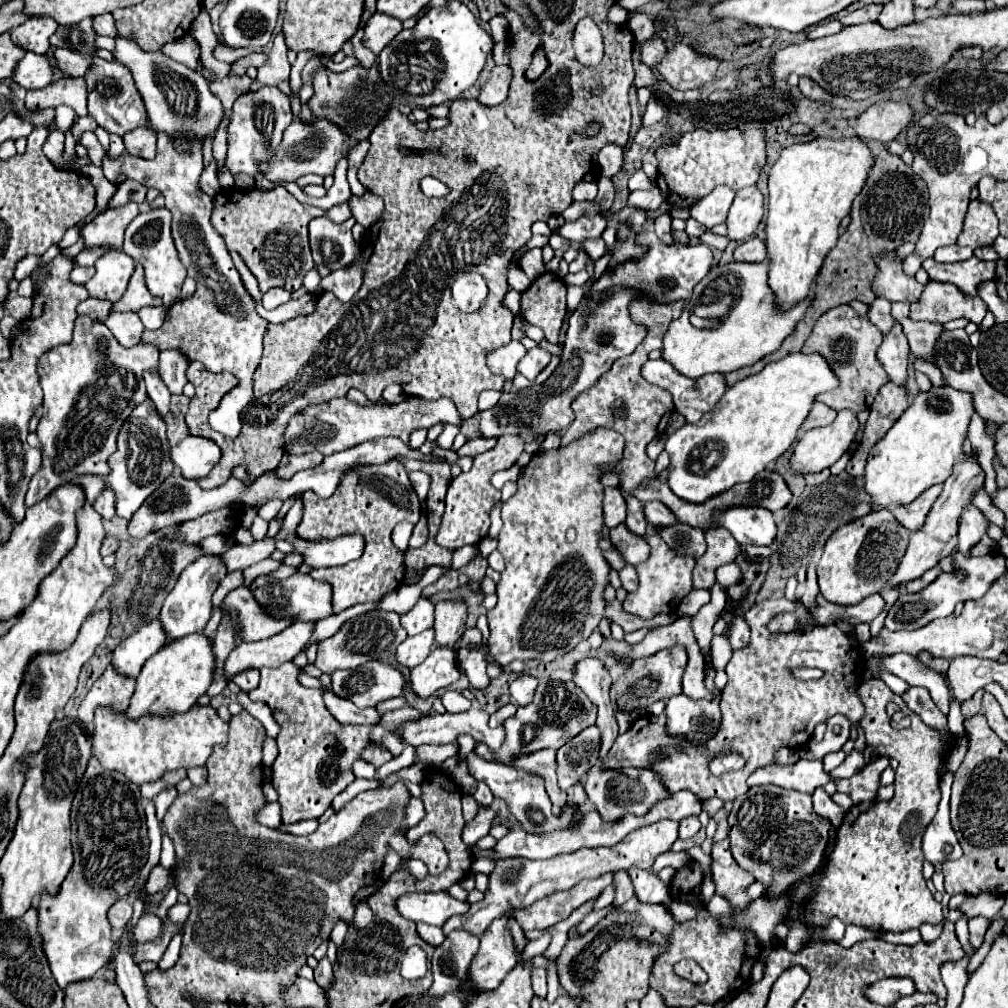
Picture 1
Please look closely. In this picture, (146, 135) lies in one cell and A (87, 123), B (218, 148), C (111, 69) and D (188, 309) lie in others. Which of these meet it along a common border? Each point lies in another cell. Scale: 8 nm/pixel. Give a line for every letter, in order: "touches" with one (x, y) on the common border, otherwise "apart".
A: apart
B: apart
C: touches (133, 129)
D: touches (143, 157)

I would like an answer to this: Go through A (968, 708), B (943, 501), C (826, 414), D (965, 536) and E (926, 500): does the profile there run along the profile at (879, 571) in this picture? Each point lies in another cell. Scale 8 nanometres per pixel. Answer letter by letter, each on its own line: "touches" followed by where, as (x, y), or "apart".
A: apart
B: touches (900, 560)
C: apart
D: apart
E: touches (902, 525)

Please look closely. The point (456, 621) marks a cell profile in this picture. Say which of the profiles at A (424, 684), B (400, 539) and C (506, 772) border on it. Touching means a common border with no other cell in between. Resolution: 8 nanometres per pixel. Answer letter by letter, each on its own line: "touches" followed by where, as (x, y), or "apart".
A: touches (444, 647)
B: apart
C: apart

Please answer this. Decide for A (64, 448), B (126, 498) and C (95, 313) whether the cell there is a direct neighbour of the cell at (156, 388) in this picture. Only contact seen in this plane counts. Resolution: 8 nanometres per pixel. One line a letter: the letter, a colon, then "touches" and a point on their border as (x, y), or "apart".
A: touches (144, 384)
B: touches (155, 407)
C: apart

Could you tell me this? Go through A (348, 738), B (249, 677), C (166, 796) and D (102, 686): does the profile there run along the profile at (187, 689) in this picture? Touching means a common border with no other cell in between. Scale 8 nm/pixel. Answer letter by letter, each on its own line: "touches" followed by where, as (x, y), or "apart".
A: apart
B: apart
C: apart
D: touches (131, 695)

